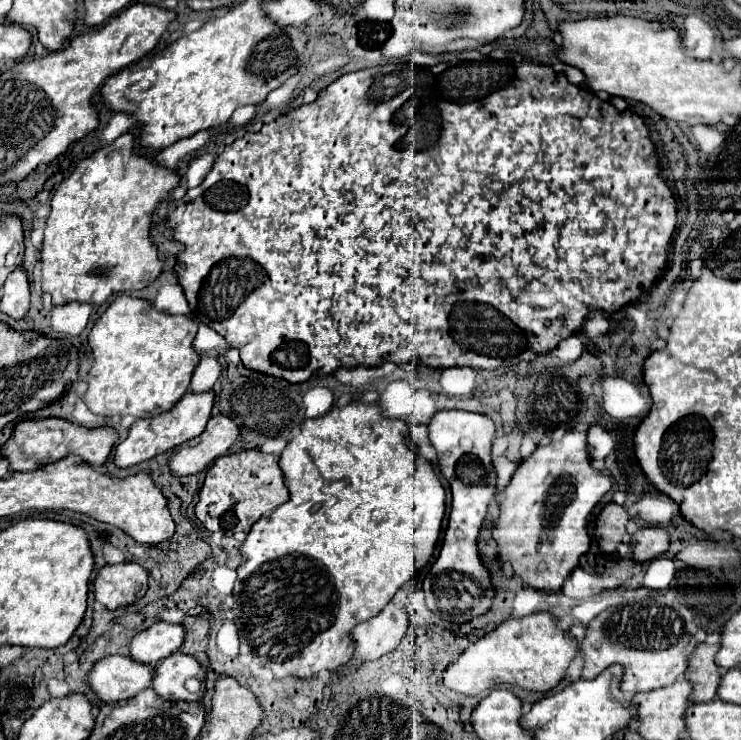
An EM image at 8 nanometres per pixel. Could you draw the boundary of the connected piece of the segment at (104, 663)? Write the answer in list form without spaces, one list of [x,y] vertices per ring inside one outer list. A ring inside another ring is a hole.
[[[109,655],[93,665],[85,683],[103,703],[125,701],[151,685],[151,665],[135,665],[131,657]]]

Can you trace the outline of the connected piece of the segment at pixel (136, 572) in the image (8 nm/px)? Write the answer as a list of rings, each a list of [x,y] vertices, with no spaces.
[[[133,561],[105,565],[93,579],[93,589],[95,599],[107,609],[127,607],[137,601],[139,589],[147,589],[147,569]]]

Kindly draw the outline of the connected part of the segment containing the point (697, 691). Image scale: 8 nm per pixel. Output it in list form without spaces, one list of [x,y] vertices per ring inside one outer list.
[[[697,645],[695,651],[687,657],[687,681],[693,683],[691,701],[693,703],[707,703],[715,697],[719,687],[719,667],[715,667],[715,653],[719,651],[719,645]]]

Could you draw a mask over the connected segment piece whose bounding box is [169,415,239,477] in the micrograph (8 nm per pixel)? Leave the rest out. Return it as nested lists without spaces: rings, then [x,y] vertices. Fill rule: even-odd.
[[[225,415],[211,417],[207,429],[187,445],[179,445],[169,457],[169,469],[175,477],[197,475],[237,441],[239,427]]]

